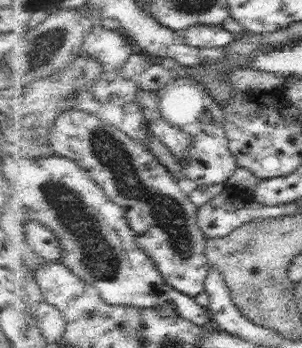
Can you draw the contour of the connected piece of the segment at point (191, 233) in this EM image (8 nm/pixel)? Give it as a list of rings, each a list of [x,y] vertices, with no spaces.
[[[69,109],[52,125],[51,151],[89,169],[106,193],[127,208],[139,242],[156,260],[164,278],[174,288],[197,297],[207,291],[211,274],[206,254],[209,238],[199,222],[199,207],[161,159],[144,143],[108,123],[92,111]]]

